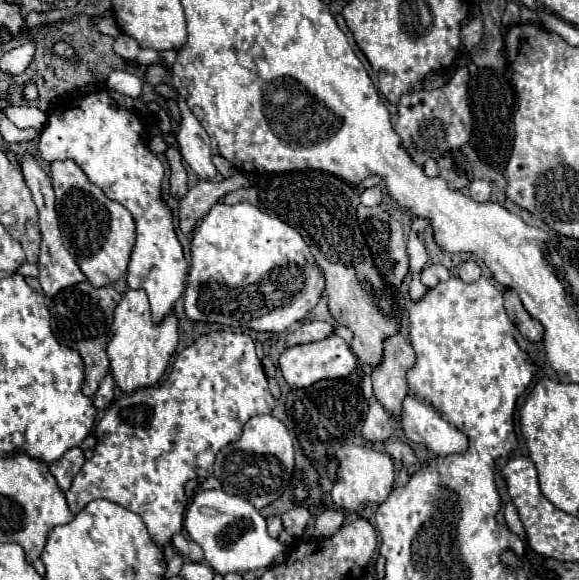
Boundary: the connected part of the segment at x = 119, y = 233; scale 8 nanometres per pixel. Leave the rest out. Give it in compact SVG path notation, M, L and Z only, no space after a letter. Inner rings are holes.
M70 159L54 161L50 165L50 179L56 193L56 213L66 249L94 287L116 283L126 273L136 239L132 215L120 203L108 199L102 189L90 183L84 171Z

